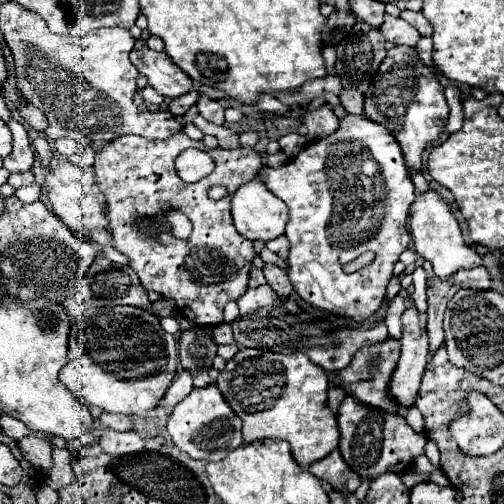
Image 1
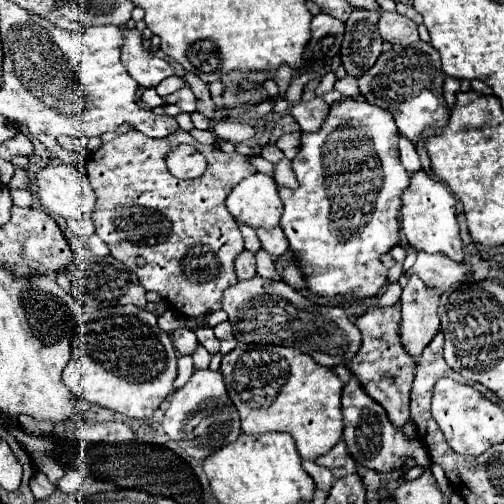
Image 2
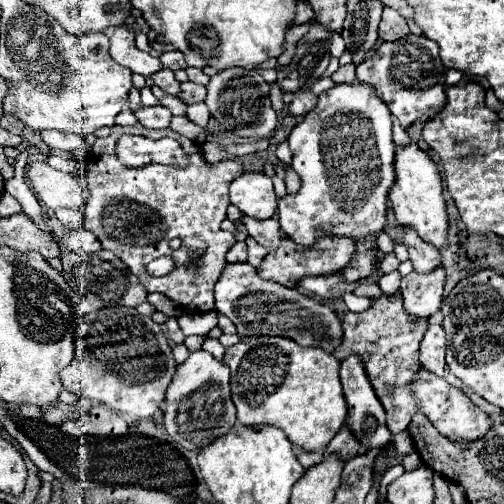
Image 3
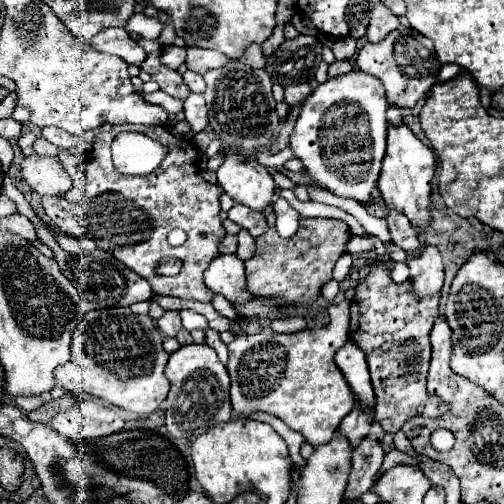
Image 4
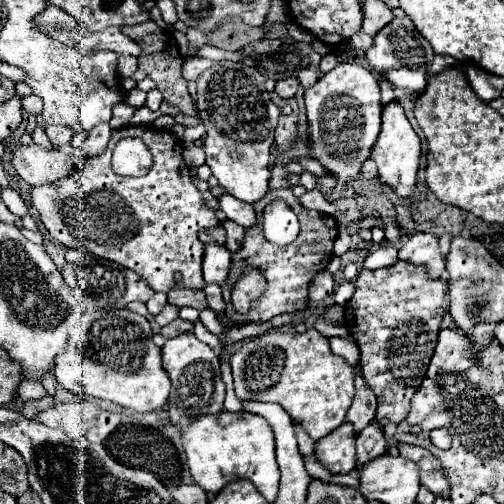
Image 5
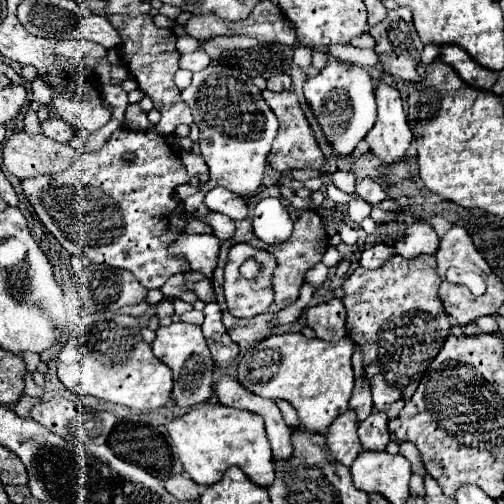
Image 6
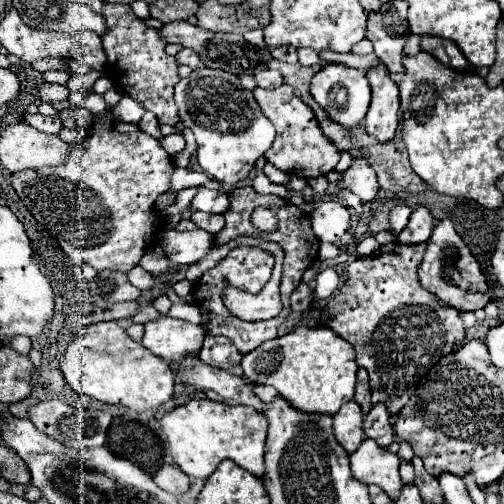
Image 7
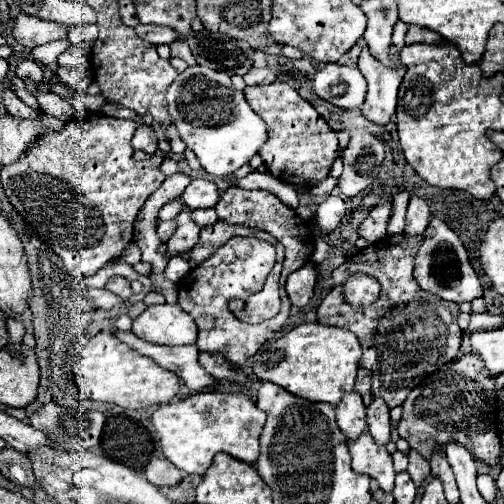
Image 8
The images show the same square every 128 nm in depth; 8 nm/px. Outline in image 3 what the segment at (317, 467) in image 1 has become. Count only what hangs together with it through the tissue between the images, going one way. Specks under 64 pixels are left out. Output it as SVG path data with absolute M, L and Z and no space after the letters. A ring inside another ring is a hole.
M344 424L338 430L338 434L332 438L332 442L328 444L324 454L336 452L336 454L340 454L340 458L344 462L348 462L354 454L358 454L358 450L360 450L360 442L356 442L356 436L352 434L352 430L348 430L348 424Z

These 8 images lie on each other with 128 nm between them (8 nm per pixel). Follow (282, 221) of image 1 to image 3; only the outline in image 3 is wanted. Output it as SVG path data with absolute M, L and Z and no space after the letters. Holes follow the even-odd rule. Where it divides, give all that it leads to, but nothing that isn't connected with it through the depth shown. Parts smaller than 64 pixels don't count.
M242 172L230 182L230 202L252 218L270 218L278 198L272 180L264 172Z

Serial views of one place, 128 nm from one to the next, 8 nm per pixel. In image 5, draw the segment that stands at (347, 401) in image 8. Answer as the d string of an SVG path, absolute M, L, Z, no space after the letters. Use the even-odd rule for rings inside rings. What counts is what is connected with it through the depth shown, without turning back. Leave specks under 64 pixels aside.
M350 422L340 424L328 436L320 438L314 448L318 462L332 474L348 474L356 468L356 450L354 450L354 428Z

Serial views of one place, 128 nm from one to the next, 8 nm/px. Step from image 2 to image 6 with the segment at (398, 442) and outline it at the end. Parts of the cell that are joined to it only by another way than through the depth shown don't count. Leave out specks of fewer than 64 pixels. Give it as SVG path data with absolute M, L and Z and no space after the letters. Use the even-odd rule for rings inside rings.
M338 298L322 302L306 310L306 324L316 332L318 338L336 342L346 336L344 330L344 316L346 310Z

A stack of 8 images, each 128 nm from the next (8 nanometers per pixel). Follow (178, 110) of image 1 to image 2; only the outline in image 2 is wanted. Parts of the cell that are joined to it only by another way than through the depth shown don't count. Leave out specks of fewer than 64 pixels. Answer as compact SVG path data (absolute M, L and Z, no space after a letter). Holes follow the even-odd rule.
M184 86L184 88L180 88L180 90L176 90L176 92L168 94L168 96L164 96L164 102L166 104L176 104L182 112L188 112L188 114L196 110L196 96L190 92L188 86Z

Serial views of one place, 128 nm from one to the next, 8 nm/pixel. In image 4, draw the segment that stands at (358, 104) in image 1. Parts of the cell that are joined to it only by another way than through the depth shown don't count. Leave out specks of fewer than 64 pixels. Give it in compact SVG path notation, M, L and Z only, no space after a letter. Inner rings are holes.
M336 60L328 66L328 76L338 76L338 74L346 74L352 70L352 64L348 60Z

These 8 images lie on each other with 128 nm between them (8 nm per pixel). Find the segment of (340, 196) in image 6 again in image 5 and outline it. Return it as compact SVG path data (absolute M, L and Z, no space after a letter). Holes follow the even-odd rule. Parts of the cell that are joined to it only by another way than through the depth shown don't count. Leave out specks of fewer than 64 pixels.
M300 157L296 158L296 161L299 162L305 170L309 171L317 177L328 174L327 171L323 169L322 165L315 159L309 157Z

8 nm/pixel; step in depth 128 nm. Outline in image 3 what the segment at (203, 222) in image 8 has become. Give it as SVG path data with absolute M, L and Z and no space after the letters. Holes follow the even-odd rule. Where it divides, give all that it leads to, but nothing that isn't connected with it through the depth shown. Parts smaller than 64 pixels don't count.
M252 236L246 238L246 246L248 246L248 264L252 264L254 268L260 264L260 260L264 258L264 252L268 252L264 246L260 246Z

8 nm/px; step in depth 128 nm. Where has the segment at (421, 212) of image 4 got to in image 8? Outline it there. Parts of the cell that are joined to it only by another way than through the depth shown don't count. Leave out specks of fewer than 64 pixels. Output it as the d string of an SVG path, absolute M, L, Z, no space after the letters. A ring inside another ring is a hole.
M394 44L390 46L390 60L392 66L382 64L370 54L366 46L362 48L362 54L358 58L358 70L368 82L368 94L362 106L362 114L368 120L374 120L374 124L390 122L392 114L396 112L398 86L404 78L406 68L398 64L398 48Z

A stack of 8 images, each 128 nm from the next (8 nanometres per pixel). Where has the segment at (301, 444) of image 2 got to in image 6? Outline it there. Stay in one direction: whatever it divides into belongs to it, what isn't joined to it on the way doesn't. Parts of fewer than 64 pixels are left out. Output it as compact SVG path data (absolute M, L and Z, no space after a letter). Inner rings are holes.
M300 332L274 334L262 340L252 352L240 352L236 374L240 384L250 392L272 400L288 400L296 408L304 428L324 432L340 412L348 410L348 400L354 388L352 354L354 344L348 338L326 342L320 338L306 338Z

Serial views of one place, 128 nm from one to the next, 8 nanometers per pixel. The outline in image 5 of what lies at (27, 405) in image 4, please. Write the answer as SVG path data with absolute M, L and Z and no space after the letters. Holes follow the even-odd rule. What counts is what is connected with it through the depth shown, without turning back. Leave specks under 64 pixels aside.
M22 378L20 386L18 386L18 396L20 396L22 400L36 400L36 398L46 396L46 390L44 390L44 386L40 384L40 380Z

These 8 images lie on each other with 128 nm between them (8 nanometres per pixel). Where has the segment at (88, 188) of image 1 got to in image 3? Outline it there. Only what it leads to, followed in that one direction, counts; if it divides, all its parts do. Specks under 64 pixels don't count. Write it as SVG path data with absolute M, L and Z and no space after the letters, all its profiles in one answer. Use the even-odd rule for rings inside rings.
M32 162L28 166L28 178L38 200L52 210L84 210L84 204L88 202L86 180L74 174L64 174L52 168L48 162Z

